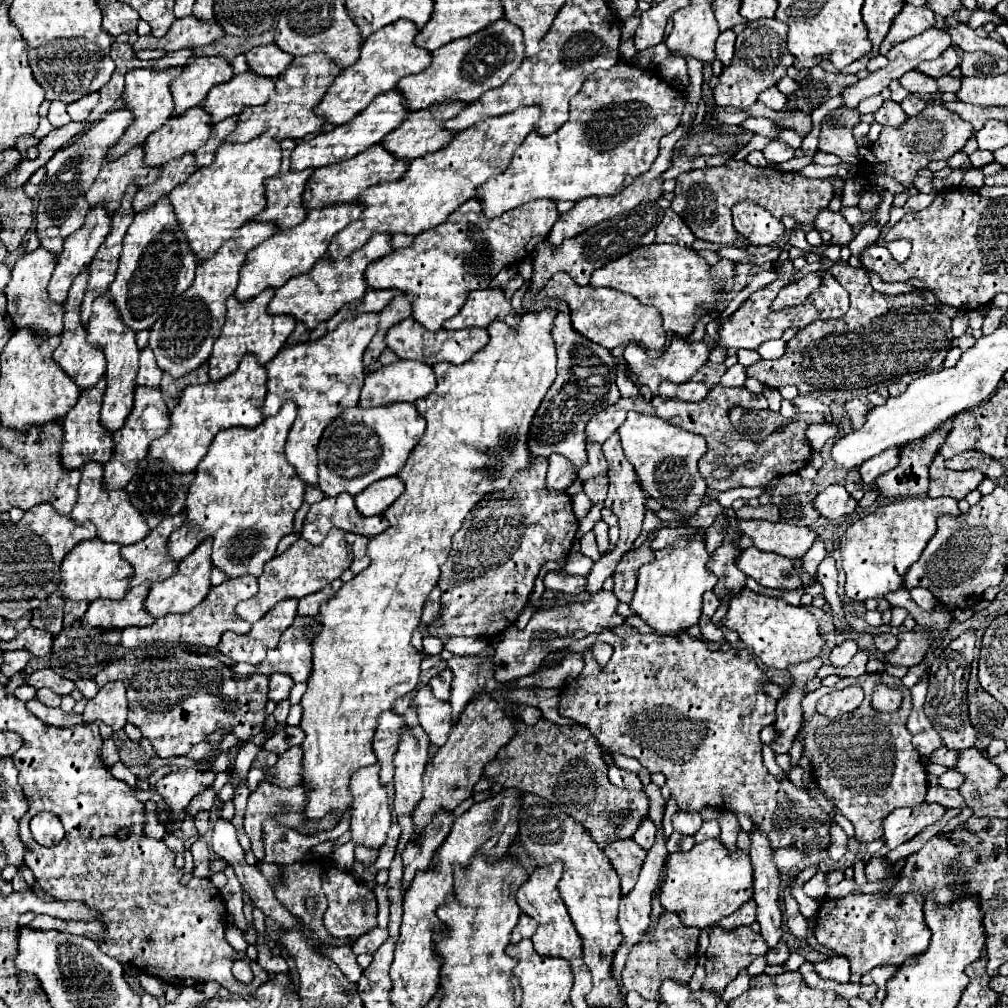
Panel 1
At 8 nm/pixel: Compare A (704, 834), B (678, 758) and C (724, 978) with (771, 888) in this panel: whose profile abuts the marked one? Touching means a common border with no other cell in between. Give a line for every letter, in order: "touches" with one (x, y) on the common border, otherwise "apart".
A: apart
B: touches (764, 835)
C: touches (764, 940)

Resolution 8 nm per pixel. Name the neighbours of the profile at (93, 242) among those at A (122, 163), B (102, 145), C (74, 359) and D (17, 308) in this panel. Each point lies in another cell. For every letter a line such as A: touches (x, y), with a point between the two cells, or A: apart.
A: touches (103, 206)
B: touches (73, 231)
C: touches (72, 282)
D: touches (49, 281)

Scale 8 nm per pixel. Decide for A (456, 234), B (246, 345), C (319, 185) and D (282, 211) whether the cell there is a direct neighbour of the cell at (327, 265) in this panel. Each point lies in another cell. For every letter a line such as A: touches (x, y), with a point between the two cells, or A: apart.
A: touches (370, 263)
B: touches (279, 314)
C: apart
D: apart

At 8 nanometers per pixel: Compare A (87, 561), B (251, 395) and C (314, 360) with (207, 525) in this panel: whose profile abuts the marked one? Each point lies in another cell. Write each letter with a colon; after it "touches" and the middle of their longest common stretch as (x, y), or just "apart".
A: apart
B: touches (223, 429)
C: touches (287, 437)

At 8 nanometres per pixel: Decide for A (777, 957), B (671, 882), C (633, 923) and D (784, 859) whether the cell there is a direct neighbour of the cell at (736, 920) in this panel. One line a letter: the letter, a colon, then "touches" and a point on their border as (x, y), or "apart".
A: apart
B: touches (733, 911)
C: apart
D: apart

